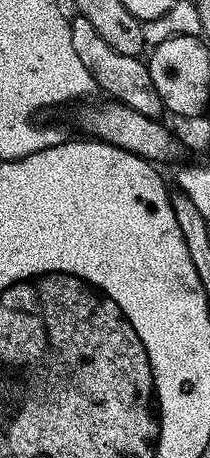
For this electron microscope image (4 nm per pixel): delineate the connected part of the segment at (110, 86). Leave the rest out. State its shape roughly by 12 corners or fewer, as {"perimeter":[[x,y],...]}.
{"perimeter":[[81,16],[75,53],[98,88],[149,118],[158,114],[144,60],[119,54]]}

